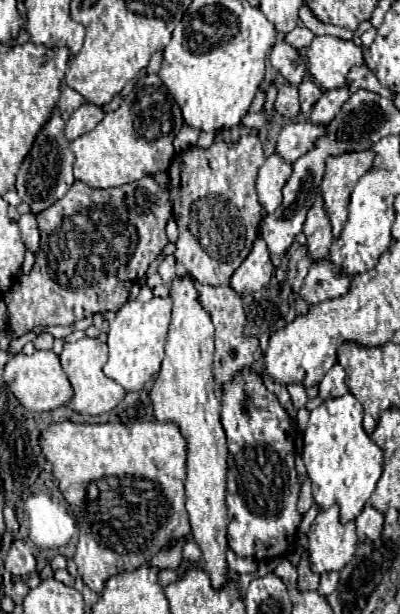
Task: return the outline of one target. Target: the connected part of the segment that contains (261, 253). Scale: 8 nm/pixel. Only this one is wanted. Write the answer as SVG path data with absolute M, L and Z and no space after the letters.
M257 237L251 253L241 263L241 267L231 277L231 287L237 293L253 293L263 289L273 275L273 263L269 259L267 245L261 237Z

